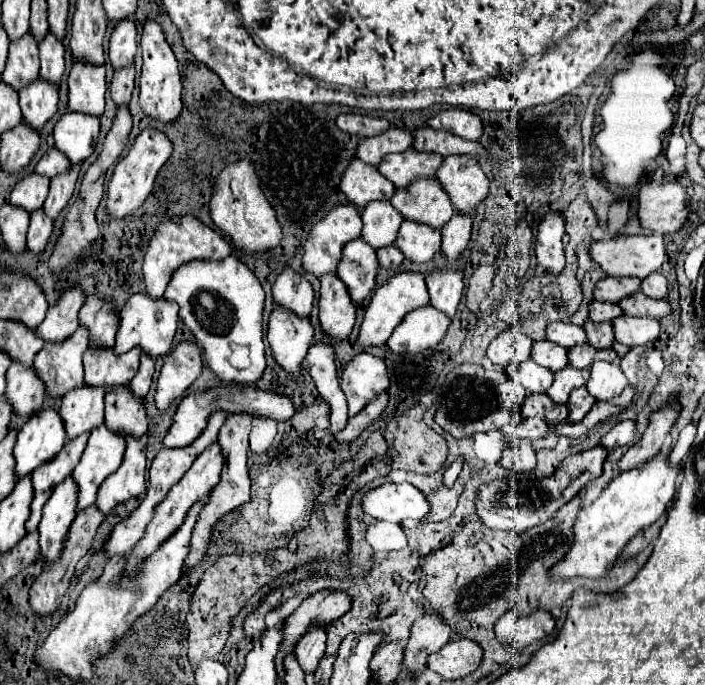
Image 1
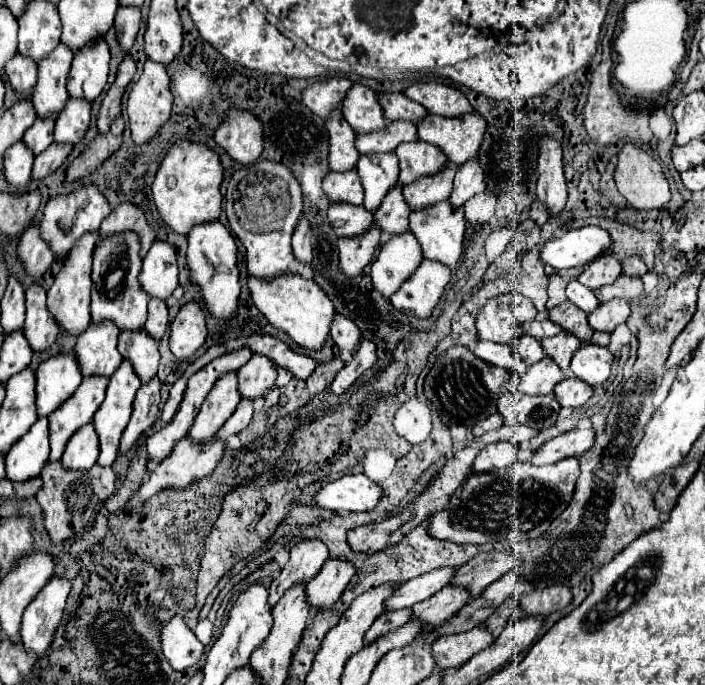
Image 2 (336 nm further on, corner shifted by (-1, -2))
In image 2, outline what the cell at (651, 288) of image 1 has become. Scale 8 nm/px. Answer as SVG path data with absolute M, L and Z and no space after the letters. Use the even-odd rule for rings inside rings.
M630 255L622 261L623 274L632 277L642 277L646 273L646 264L639 256Z

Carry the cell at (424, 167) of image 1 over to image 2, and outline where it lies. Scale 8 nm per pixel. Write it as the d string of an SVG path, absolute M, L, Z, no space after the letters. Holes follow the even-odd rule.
M390 121L384 129L356 135L356 149L360 153L388 153L398 147L398 143L404 141L414 141L418 139L416 135L416 125L410 121Z

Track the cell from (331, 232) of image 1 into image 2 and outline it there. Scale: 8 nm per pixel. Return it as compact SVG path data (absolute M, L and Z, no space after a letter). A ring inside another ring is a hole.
M350 169L344 173L328 171L326 177L322 179L322 187L332 203L344 201L352 205L362 205L364 191L362 191L362 183L356 169Z

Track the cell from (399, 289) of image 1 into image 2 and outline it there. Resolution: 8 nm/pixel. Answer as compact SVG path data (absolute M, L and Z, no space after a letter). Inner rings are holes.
M408 229L404 233L390 235L388 241L380 247L372 263L372 283L384 295L390 297L418 267L422 259L422 249L414 233Z

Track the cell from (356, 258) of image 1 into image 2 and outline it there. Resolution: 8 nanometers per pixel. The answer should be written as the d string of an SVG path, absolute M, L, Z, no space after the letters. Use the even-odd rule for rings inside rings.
M330 203L328 221L338 237L354 237L370 227L372 213L364 205Z

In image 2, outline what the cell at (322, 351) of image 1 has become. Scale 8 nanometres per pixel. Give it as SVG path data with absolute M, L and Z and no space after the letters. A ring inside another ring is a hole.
M282 273L278 279L270 279L270 281L250 275L248 289L262 315L276 329L288 333L288 337L296 341L302 349L318 351L324 345L330 333L330 319L334 317L334 305L330 303L328 295L318 287L314 279L306 279L296 273Z

